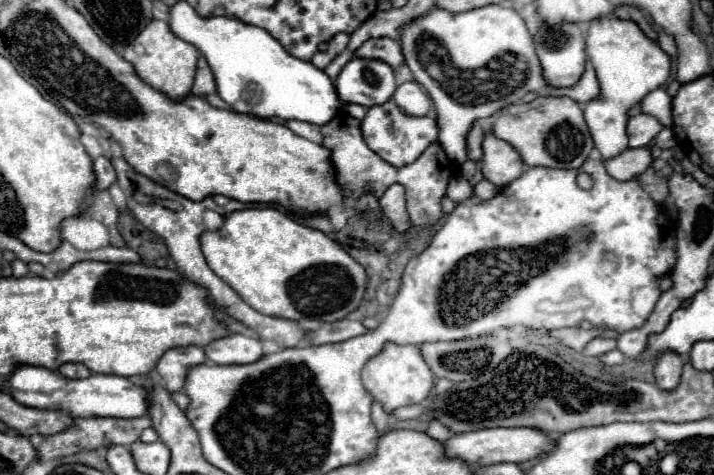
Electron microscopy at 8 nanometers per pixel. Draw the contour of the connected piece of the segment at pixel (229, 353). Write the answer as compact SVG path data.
M230 333L226 337L214 339L204 347L206 359L218 365L244 365L254 363L264 355L262 341L244 333Z

